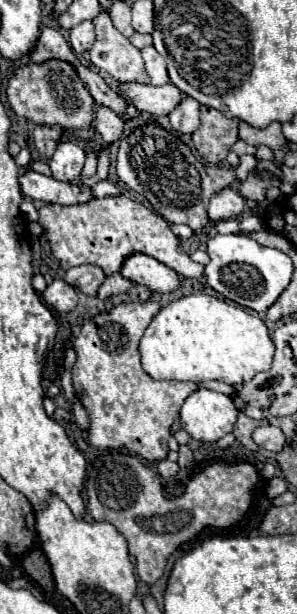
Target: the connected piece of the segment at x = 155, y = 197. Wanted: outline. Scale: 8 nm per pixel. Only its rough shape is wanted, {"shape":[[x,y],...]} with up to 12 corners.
{"shape":[[142,125],[120,141],[118,177],[168,223],[206,235],[208,203],[258,159],[226,169]]}

